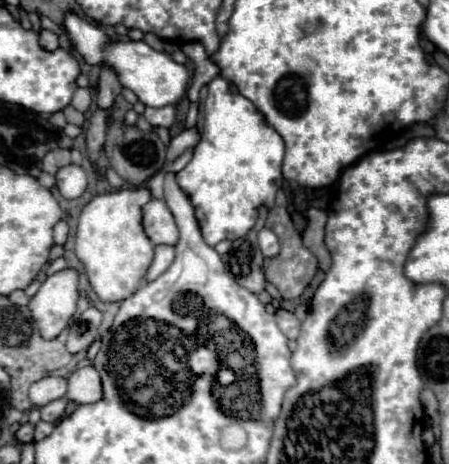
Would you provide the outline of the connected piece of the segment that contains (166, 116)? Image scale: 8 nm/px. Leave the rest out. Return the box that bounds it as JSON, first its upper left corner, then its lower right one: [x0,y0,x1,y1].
[144,106,176,128]

